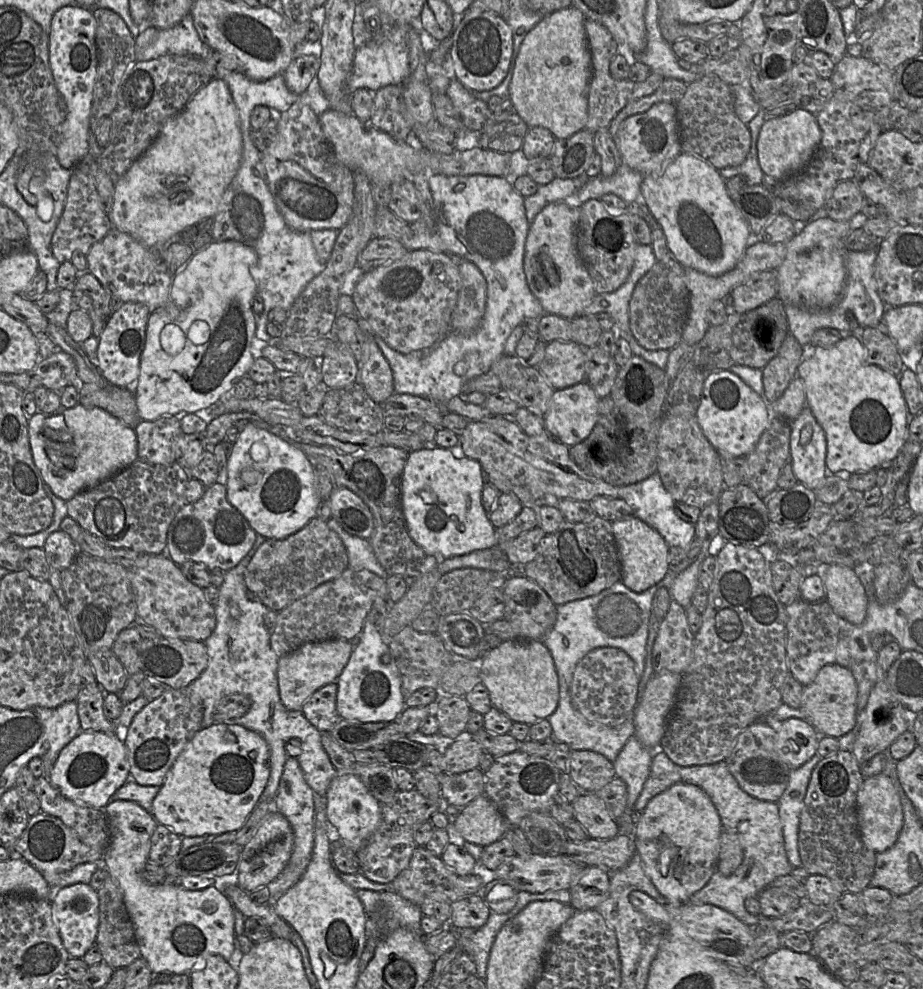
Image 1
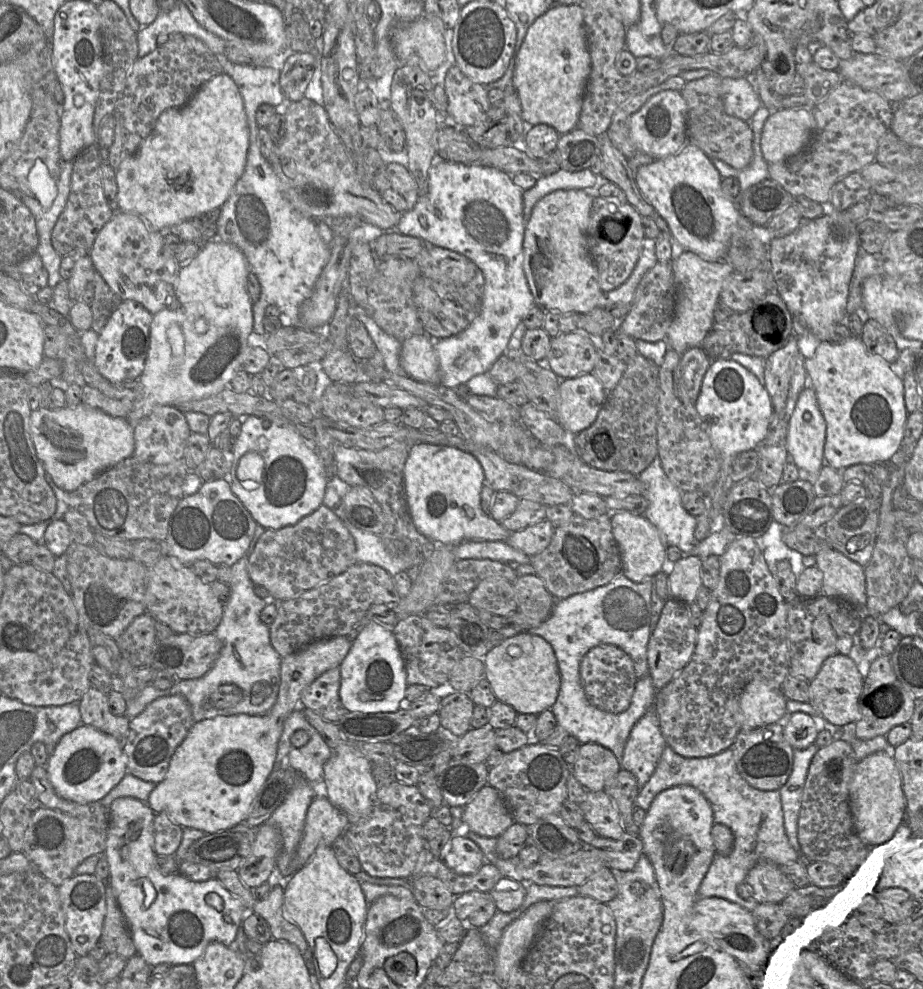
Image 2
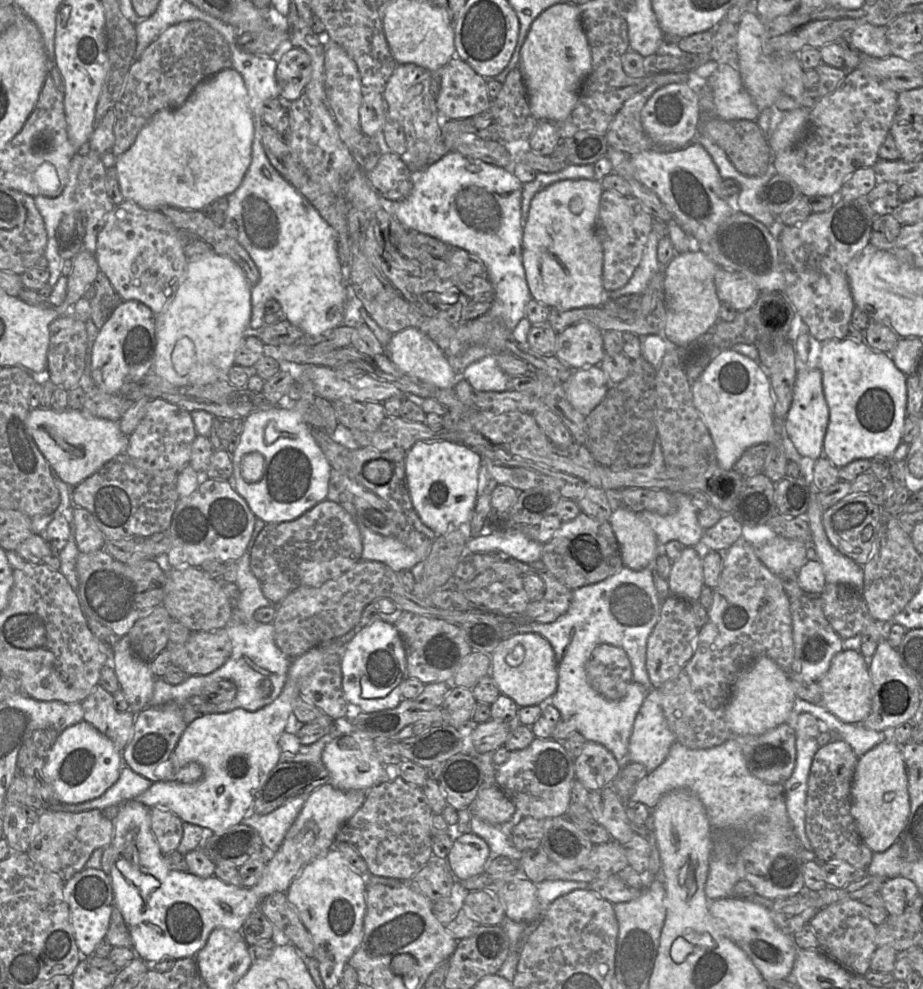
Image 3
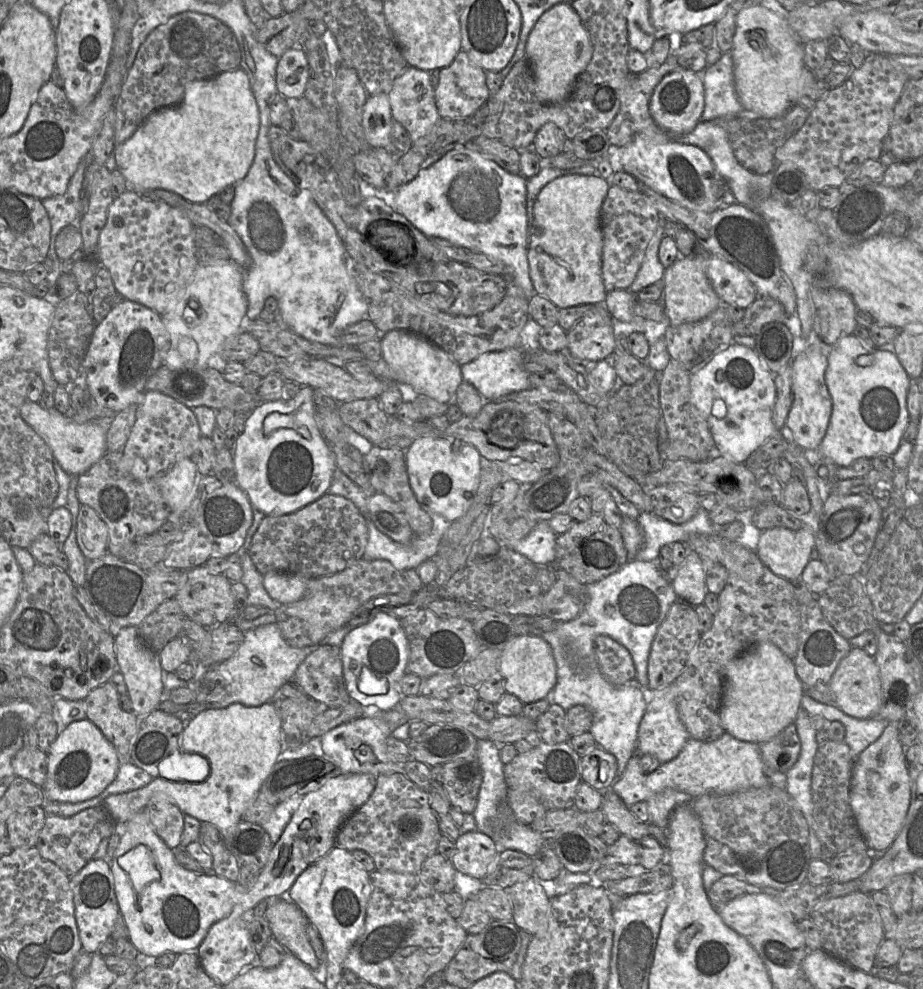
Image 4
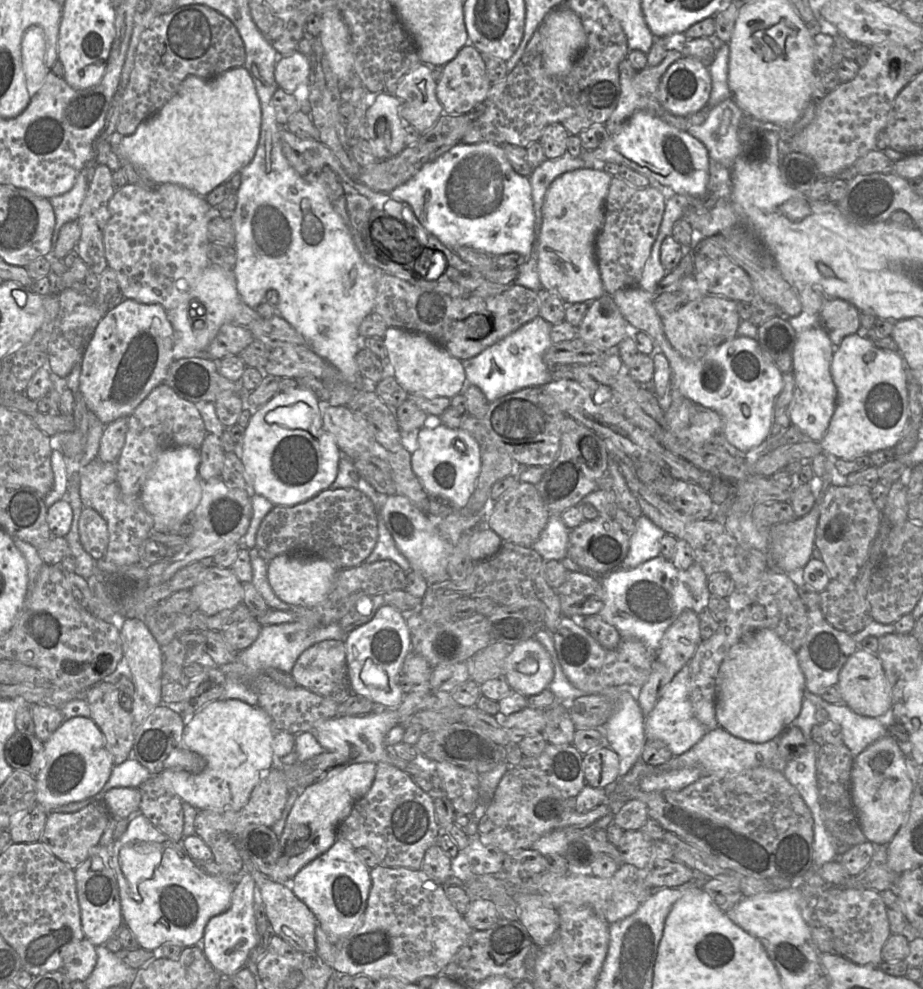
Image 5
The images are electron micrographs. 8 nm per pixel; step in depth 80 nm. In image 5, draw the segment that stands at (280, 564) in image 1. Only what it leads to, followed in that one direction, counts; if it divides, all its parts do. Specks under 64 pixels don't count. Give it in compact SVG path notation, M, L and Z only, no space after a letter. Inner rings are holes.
M355 488L326 489L293 506L274 506L264 517L255 548L269 562L283 554L321 558L337 571L364 563L378 538L379 514L372 500Z

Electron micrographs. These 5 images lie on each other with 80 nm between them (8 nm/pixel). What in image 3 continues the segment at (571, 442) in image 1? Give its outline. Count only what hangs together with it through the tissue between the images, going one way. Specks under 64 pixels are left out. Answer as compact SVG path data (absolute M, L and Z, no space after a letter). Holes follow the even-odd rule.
M598 365L573 371L563 387L568 401L585 417L602 402L610 389L607 377Z

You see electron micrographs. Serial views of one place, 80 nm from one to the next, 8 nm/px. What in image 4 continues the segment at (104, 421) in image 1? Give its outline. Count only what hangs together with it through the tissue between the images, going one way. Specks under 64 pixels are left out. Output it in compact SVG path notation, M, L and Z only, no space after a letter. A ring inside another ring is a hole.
M27 400L20 408L23 420L43 438L50 447L54 460L70 476L79 476L97 463L107 452L107 423L86 422L78 424L67 415L54 409L43 409L38 403Z

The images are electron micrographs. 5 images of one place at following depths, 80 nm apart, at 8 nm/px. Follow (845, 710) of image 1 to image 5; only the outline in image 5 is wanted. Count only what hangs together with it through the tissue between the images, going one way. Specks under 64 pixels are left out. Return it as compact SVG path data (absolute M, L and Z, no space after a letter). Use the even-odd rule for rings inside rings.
M861 647L849 656L841 668L837 686L845 705L857 714L868 717L883 717L893 705L889 682L880 658L876 653Z

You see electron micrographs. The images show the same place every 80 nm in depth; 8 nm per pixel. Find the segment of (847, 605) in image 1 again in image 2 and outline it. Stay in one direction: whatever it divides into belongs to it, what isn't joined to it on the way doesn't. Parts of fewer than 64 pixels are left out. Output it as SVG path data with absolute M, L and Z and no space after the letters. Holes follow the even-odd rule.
M827 541L815 555L823 574L822 593L845 599L861 608L864 615L867 600L864 567L834 549Z

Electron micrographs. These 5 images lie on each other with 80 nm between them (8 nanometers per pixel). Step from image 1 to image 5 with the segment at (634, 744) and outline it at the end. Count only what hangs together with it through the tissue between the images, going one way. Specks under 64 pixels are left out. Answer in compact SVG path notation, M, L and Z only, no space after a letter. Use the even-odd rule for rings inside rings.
M687 664L665 687L663 695L645 719L646 739L663 741L670 749L673 757L689 751L707 733L705 727L693 713L689 698L689 686L690 671Z

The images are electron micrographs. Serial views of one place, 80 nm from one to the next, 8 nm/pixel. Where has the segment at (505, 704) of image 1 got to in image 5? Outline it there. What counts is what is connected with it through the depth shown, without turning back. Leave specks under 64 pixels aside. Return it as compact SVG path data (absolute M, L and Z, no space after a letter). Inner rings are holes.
M532 637L513 646L505 660L503 674L511 690L529 698L549 687L554 667L549 652Z

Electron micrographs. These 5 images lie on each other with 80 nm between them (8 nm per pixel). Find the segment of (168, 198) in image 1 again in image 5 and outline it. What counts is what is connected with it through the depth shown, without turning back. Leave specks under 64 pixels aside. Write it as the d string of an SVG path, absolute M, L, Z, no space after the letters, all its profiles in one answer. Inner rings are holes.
M244 66L235 67L212 79L187 77L161 109L145 119L133 134L120 137L120 152L156 183L179 184L205 197L252 160L260 126L261 107L252 76Z

